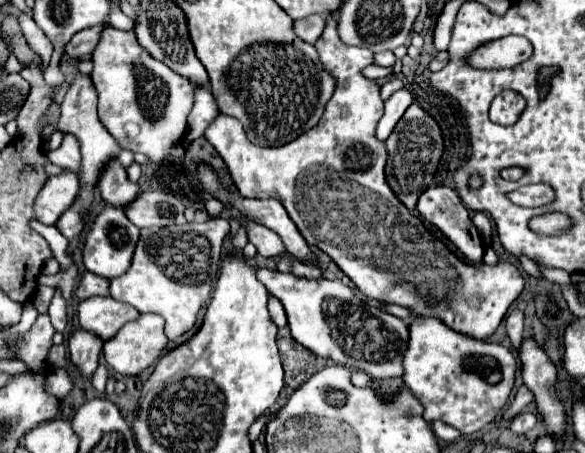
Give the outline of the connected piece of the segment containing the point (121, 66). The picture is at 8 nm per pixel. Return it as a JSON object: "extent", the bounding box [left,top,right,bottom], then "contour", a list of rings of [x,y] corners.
{"extent":[91,23,193,163],"contour":[[[105,23],[101,41],[93,51],[91,79],[99,93],[99,117],[115,141],[133,153],[143,153],[149,163],[161,163],[187,133],[187,115],[193,109],[193,83],[173,73],[165,63],[149,57],[133,33],[117,31]]]}

